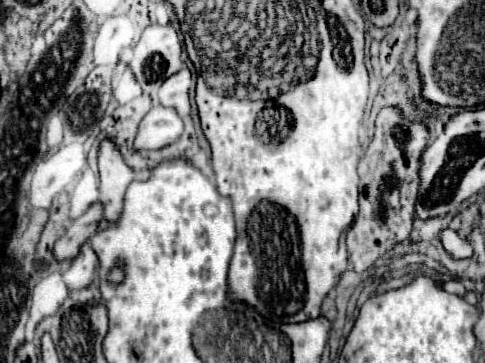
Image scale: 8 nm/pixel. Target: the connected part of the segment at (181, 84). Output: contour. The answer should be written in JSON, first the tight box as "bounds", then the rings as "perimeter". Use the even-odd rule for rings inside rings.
{"bounds":[160,67,192,117],"perimeter":[[[182,67],[178,73],[170,75],[160,91],[160,103],[164,107],[174,107],[180,117],[188,117],[190,115],[190,81],[192,81],[192,73],[188,67]]]}

